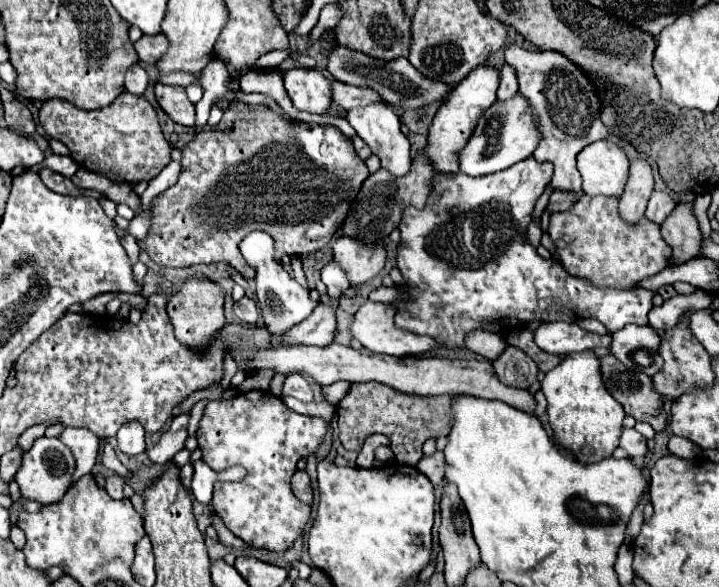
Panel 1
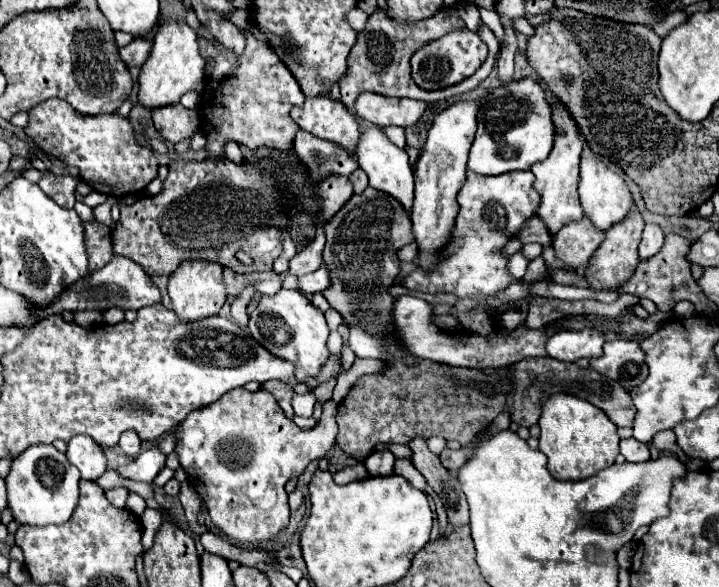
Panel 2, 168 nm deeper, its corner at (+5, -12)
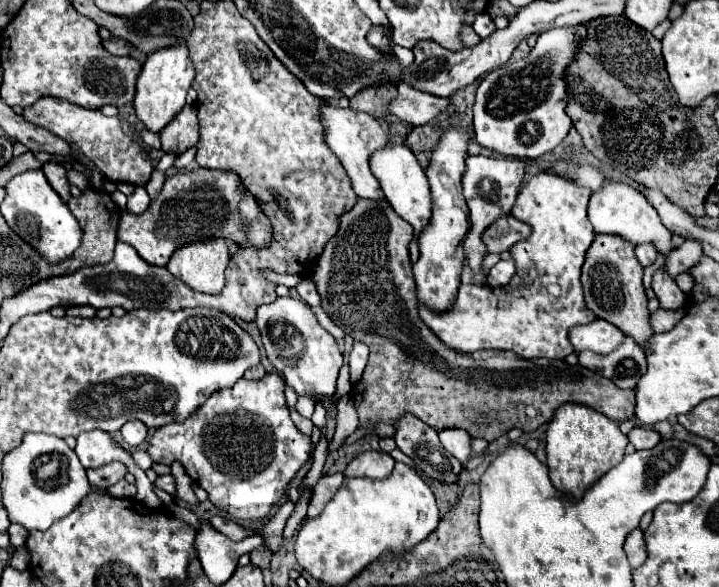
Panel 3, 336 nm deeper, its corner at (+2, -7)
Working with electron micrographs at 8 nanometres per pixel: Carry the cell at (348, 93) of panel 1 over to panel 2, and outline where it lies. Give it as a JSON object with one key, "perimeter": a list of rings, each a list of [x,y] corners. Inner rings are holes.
{"perimeter":[[[362,92],[354,102],[354,114],[366,118],[374,126],[412,126],[426,110],[426,102],[410,98],[388,98],[372,92]]]}

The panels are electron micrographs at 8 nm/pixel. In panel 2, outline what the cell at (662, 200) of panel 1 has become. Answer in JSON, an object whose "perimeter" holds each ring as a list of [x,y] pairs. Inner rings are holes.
{"perimeter":[[[646,224],[640,242],[640,260],[654,256],[664,244],[664,232],[658,224]]]}

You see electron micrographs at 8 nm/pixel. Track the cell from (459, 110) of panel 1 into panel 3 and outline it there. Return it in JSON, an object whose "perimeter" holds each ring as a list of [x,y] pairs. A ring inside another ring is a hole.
{"perimeter":[[[449,129],[447,133],[443,133],[439,145],[431,153],[433,157],[427,167],[427,179],[433,197],[433,217],[419,237],[421,257],[413,265],[413,275],[417,283],[417,299],[425,307],[431,307],[431,311],[447,311],[447,307],[455,303],[455,291],[459,291],[461,285],[461,271],[465,259],[461,243],[469,231],[469,219],[467,219],[469,211],[465,197],[461,193],[461,175],[467,157],[467,139],[469,133],[459,129]]]}

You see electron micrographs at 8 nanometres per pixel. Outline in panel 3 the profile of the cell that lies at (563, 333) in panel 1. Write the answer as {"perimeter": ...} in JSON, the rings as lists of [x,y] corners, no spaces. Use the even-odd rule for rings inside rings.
{"perimeter":[[[595,319],[587,325],[577,325],[569,331],[569,341],[575,351],[595,351],[595,353],[611,353],[619,343],[623,343],[625,335],[605,319]]]}

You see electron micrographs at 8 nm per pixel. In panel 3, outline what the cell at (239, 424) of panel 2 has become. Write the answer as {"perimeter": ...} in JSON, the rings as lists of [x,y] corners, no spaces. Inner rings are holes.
{"perimeter":[[[267,373],[259,381],[241,379],[239,383],[235,383],[235,387],[229,387],[227,391],[217,391],[197,409],[197,415],[185,419],[183,423],[169,423],[159,427],[147,447],[147,453],[155,463],[171,465],[173,461],[179,461],[185,467],[187,475],[207,491],[209,501],[215,507],[239,519],[265,517],[271,507],[283,497],[295,473],[309,461],[311,451],[311,439],[303,435],[291,421],[285,401],[285,381],[277,373]]]}

